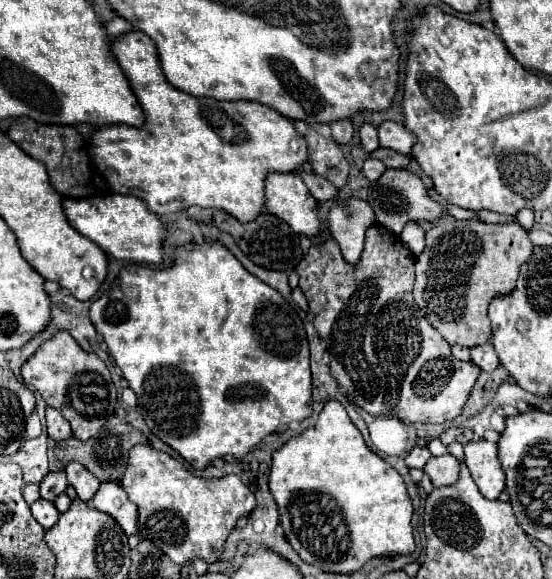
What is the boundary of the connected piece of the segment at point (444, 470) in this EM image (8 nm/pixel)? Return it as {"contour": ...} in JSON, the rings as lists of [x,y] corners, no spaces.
{"contour":[[[454,456],[430,458],[428,464],[424,466],[424,472],[432,480],[434,488],[456,484],[458,482],[458,470],[460,470],[460,462]]]}

